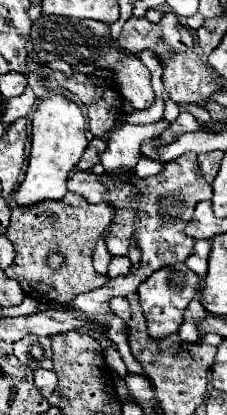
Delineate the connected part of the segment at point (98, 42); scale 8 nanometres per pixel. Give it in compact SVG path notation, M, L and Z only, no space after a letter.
M40 16L38 20L32 22L30 40L32 40L34 54L36 54L36 62L40 60L42 64L48 64L52 60L64 60L70 66L96 64L100 68L114 70L116 84L120 82L124 98L136 110L146 110L156 100L156 94L150 86L148 68L140 60L136 60L136 56L128 56L126 52L120 52L108 40L108 26L100 24L98 20L78 20L78 18L64 18L64 16Z

